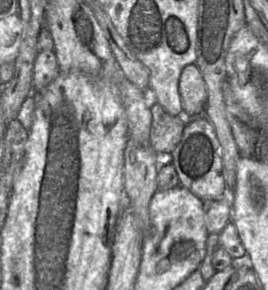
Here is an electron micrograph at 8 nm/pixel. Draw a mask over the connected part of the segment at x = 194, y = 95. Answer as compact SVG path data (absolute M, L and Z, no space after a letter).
M195 64L187 65L182 70L179 78L179 92L185 118L203 115L207 102L207 88Z

